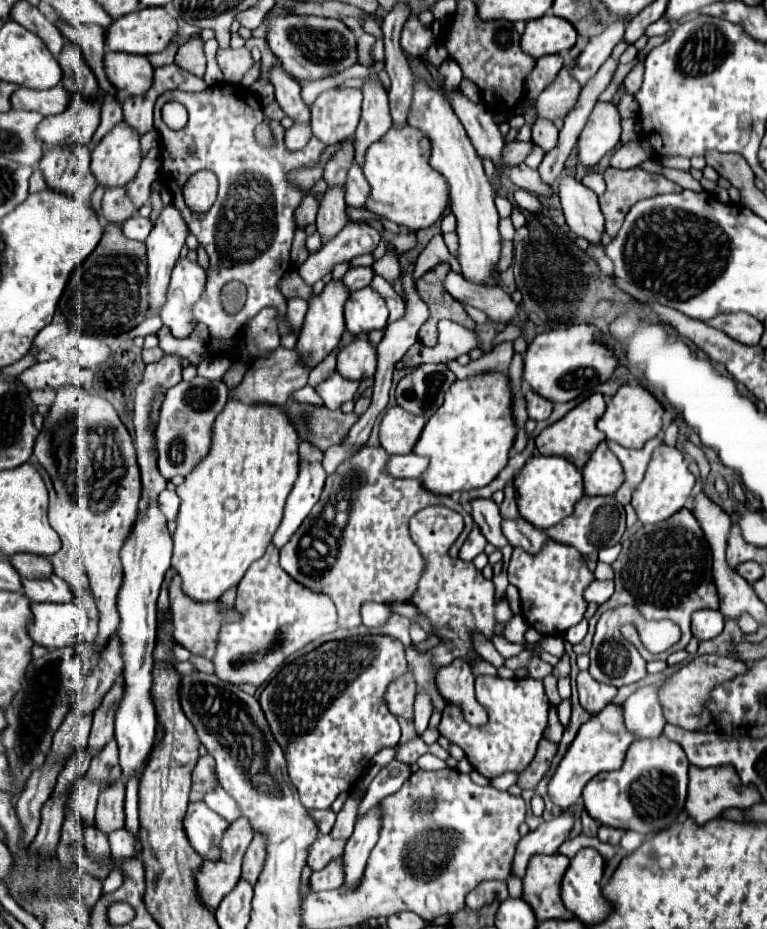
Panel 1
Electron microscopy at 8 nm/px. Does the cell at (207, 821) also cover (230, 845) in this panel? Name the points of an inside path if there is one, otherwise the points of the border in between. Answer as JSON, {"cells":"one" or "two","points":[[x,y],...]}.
{"cells":"two","points":[[203,860],[218,861],[220,856],[219,844],[223,832],[226,831],[229,824]]}

